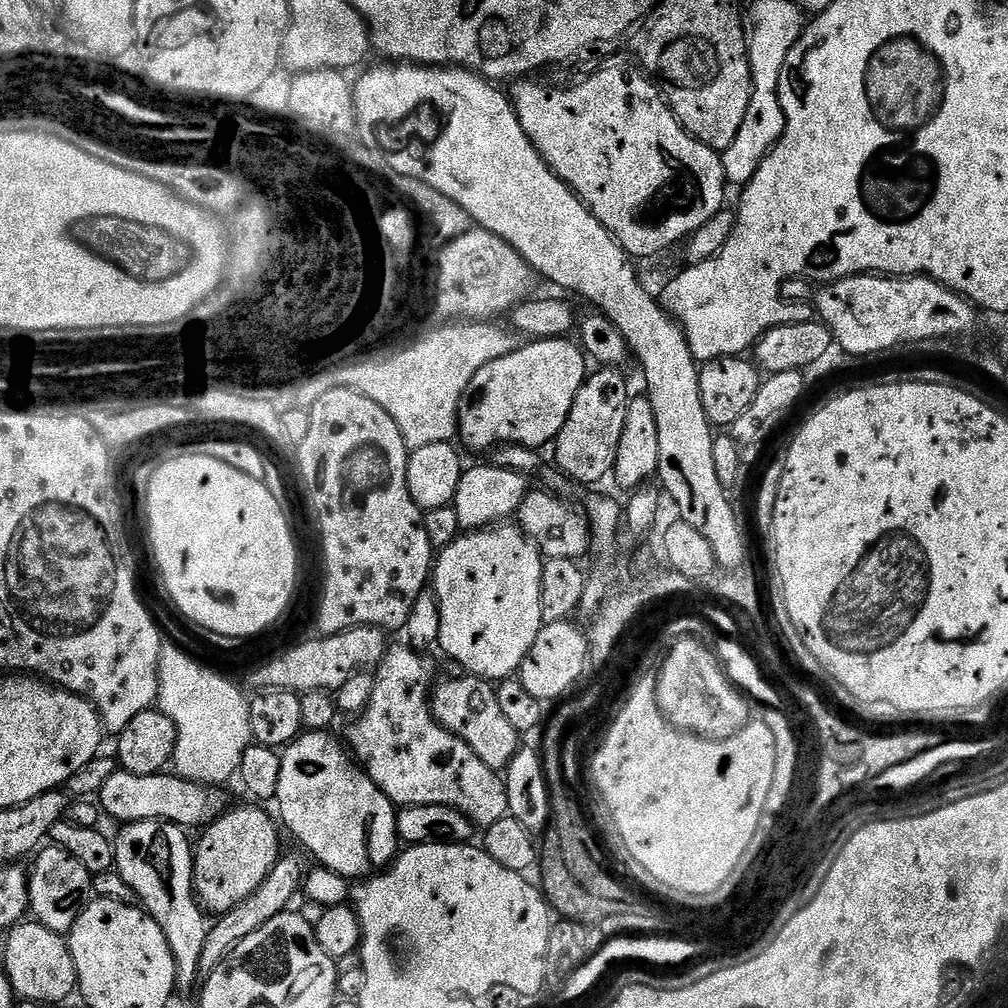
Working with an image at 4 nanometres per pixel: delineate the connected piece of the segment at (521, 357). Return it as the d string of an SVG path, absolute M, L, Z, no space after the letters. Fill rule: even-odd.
M561 338L559 340L532 340L531 342L525 343L517 349L516 352L506 354L505 357L500 357L488 365L482 366L482 368L478 370L478 374L474 375L473 381L469 384L469 388L462 394L459 410L459 439L464 439L474 451L485 451L484 453L500 447L501 444L521 444L527 448L537 450L543 449L543 444L551 445L553 441L555 441L556 435L562 430L562 426L570 414L570 406L574 406L574 398L578 394L580 387L583 386L586 377L589 375L590 367L588 368L587 363L589 364L589 361L586 359L585 351L575 339Z

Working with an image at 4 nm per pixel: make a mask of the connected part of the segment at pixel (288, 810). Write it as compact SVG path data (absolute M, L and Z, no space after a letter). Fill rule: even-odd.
M305 731L283 749L280 761L282 774L278 774L278 794L275 803L280 804L279 819L283 827L292 831L292 836L301 844L299 847L319 867L328 868L349 882L360 882L373 874L379 874L396 859L401 847L396 835L397 805L392 803L368 773L338 741L328 732Z

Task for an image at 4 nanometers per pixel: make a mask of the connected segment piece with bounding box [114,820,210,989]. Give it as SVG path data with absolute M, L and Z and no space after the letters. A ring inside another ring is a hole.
M147 820L146 822L132 822L123 825L119 829L121 832L114 836L114 847L116 849L115 871L119 872L122 878L126 878L126 883L133 888L138 894L140 903L145 912L154 918L154 922L158 922L158 926L162 926L162 934L166 934L166 942L170 942L170 950L174 954L174 962L176 963L176 982L181 989L188 988L200 976L200 963L202 962L202 946L206 946L206 934L210 927L209 917L206 915L203 908L200 907L200 902L196 898L194 885L192 882L192 865L194 863L194 844L190 839L189 833L185 829L180 828L177 824L168 824L164 820Z

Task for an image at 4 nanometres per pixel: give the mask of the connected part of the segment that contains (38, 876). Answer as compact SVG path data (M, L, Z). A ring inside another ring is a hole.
M55 846L41 847L32 862L32 868L28 872L28 906L31 919L46 926L46 930L61 934L71 932L74 922L78 922L78 914L82 914L84 905L93 895L93 873L88 872L86 866L78 862L78 858L73 858L71 854L66 854L66 850Z

